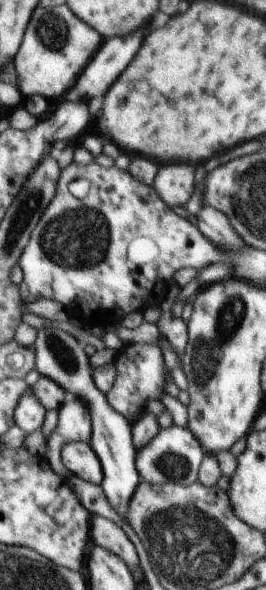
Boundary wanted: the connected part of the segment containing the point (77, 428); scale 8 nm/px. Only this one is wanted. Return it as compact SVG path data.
M72 397L58 410L57 430L49 440L49 452L47 458L51 460L55 472L62 478L71 475L69 469L64 466L62 459L62 448L68 442L83 441L91 442L92 437L92 416L88 406L78 397Z

